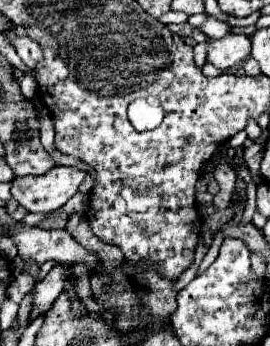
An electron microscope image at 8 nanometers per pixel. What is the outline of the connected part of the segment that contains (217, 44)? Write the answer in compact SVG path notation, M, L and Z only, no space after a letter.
M227 35L223 39L211 39L207 49L207 61L225 71L243 63L251 55L251 41L247 35Z

